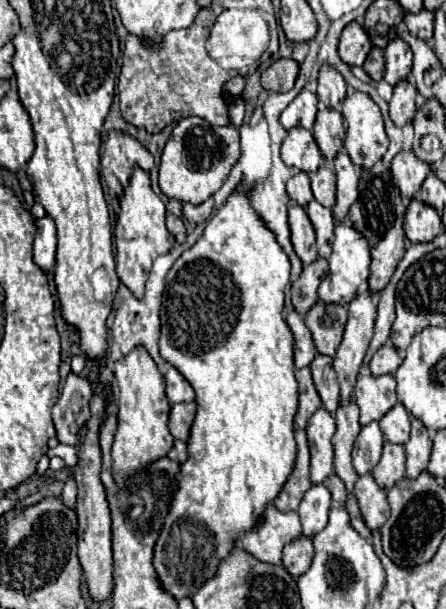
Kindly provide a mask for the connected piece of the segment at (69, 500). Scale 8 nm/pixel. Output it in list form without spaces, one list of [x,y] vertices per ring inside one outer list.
[[[70,470],[70,478],[66,480],[64,484],[64,492],[62,492],[62,500],[68,508],[72,508],[76,504],[76,480],[72,476],[72,470]]]

